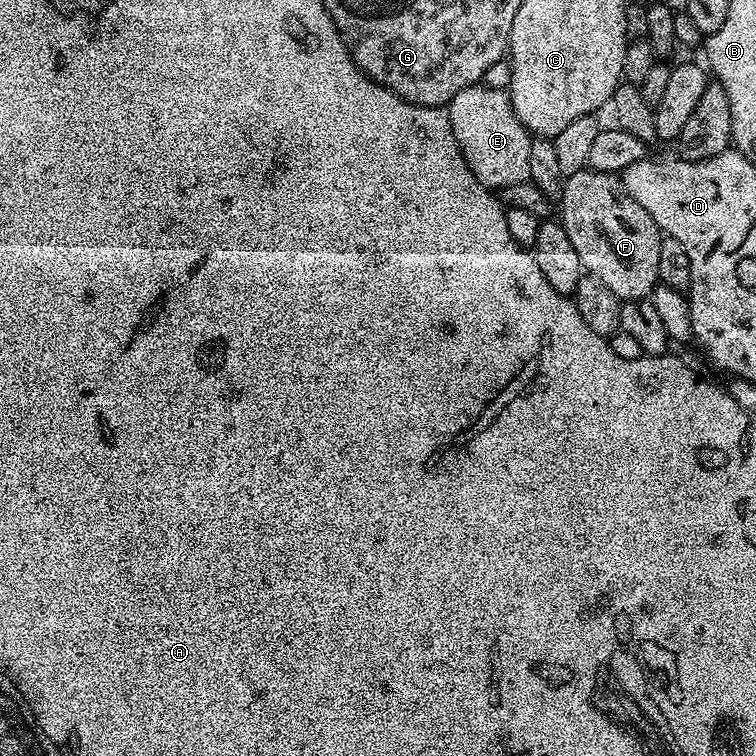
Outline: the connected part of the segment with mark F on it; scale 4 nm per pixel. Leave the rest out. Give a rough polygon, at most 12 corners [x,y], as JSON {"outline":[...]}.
{"outline":[[613,173],[558,197],[578,262],[622,302],[651,297],[662,233]]}

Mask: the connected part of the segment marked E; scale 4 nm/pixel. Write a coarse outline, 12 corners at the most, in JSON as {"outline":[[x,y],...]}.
{"outline":[[471,84],[447,104],[478,182],[529,180],[533,137],[505,89]]}

